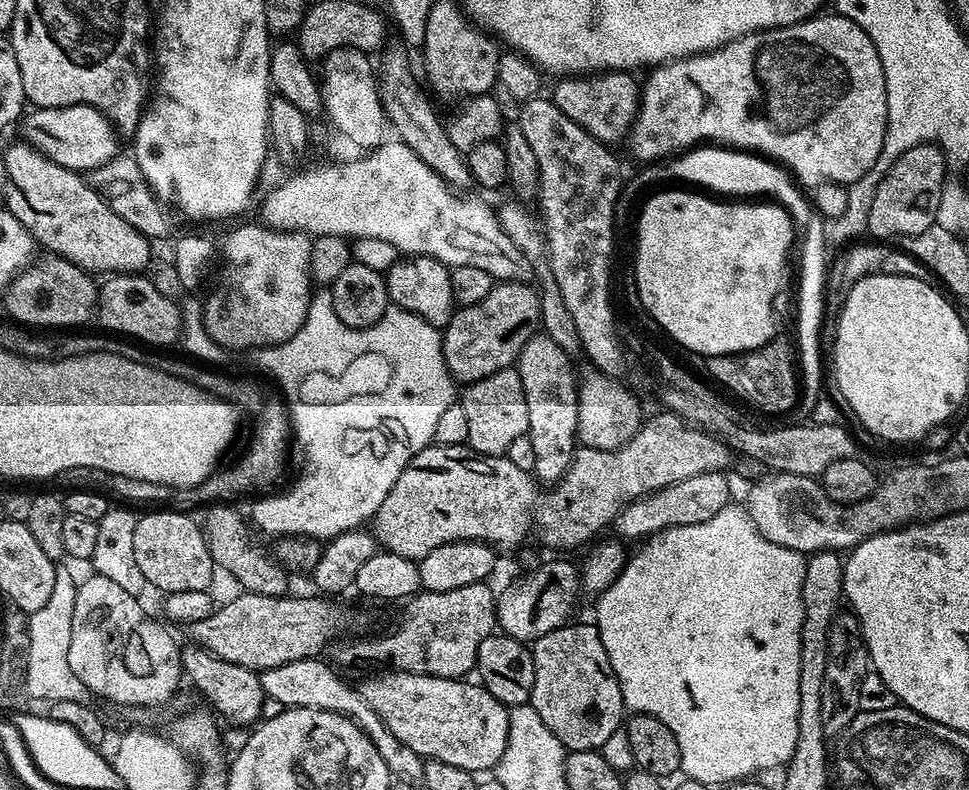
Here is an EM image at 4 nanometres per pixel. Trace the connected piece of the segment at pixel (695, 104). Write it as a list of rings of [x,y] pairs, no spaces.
[[[839,14],[824,15],[781,28],[747,32],[711,52],[655,65],[648,81],[643,81],[640,109],[630,131],[633,154],[644,160],[640,162],[660,162],[681,150],[711,142],[759,154],[783,166],[809,189],[822,182],[850,185],[862,178],[880,157],[886,134],[882,58],[862,26]]]

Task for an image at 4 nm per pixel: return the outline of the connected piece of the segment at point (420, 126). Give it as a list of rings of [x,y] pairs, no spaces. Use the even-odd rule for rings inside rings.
[[[389,43],[379,53],[377,69],[377,88],[380,91],[380,103],[384,108],[385,119],[396,130],[395,135],[401,143],[404,143],[420,158],[422,162],[430,166],[438,175],[457,191],[467,191],[473,187],[474,181],[470,174],[467,159],[464,154],[457,150],[439,116],[425,94],[416,84],[412,74],[412,64],[408,61],[409,49],[403,43]]]

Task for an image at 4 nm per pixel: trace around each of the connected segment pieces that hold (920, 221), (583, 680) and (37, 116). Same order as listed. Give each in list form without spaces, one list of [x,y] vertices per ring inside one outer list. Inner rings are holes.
[[[919,144],[890,166],[874,194],[874,206],[870,206],[868,232],[876,238],[899,238],[920,234],[935,225],[939,198],[946,183],[944,153],[934,144]]]
[[[566,623],[531,641],[534,690],[530,703],[568,752],[595,752],[621,731],[626,709],[595,623],[576,623]]]
[[[75,104],[61,108],[33,107],[23,117],[23,139],[46,158],[70,170],[87,174],[98,166],[110,162],[121,151],[121,137],[104,115],[89,104]]]

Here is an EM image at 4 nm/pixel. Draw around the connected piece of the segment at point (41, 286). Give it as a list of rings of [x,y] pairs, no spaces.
[[[48,254],[45,257],[29,264],[12,279],[12,285],[2,293],[5,310],[15,323],[36,330],[72,330],[84,326],[88,319],[96,316],[98,284],[92,281],[95,280],[93,273],[85,272],[61,256]]]

